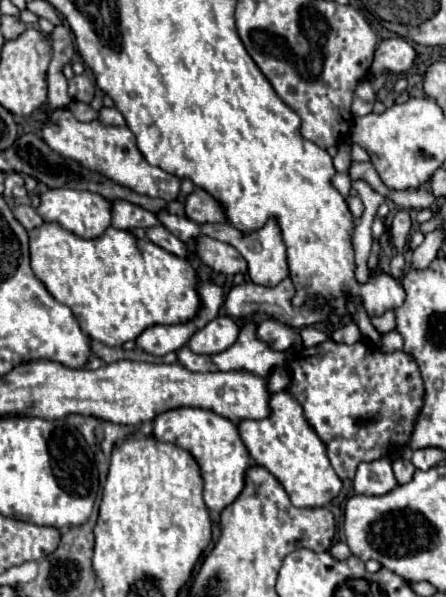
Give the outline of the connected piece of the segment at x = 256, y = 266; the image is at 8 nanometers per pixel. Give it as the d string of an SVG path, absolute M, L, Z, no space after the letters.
M273 219L267 221L267 225L263 229L255 231L251 235L241 233L239 229L235 229L229 223L203 223L203 225L199 225L199 229L201 229L203 235L209 235L209 237L225 241L225 243L231 243L243 255L243 259L247 261L249 277L251 277L253 283L265 285L265 287L275 287L277 283L281 283L289 275L287 255L285 255L285 245L283 245L283 239L281 239L281 231L279 231L279 227Z

